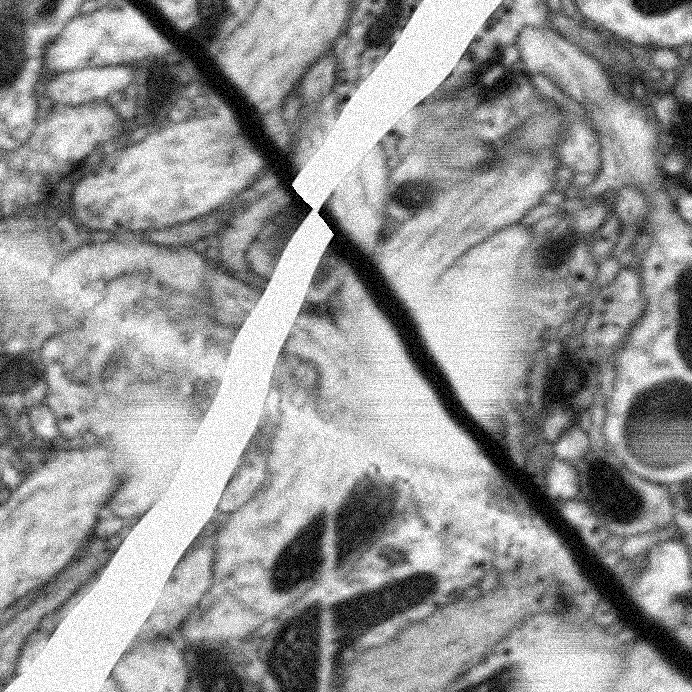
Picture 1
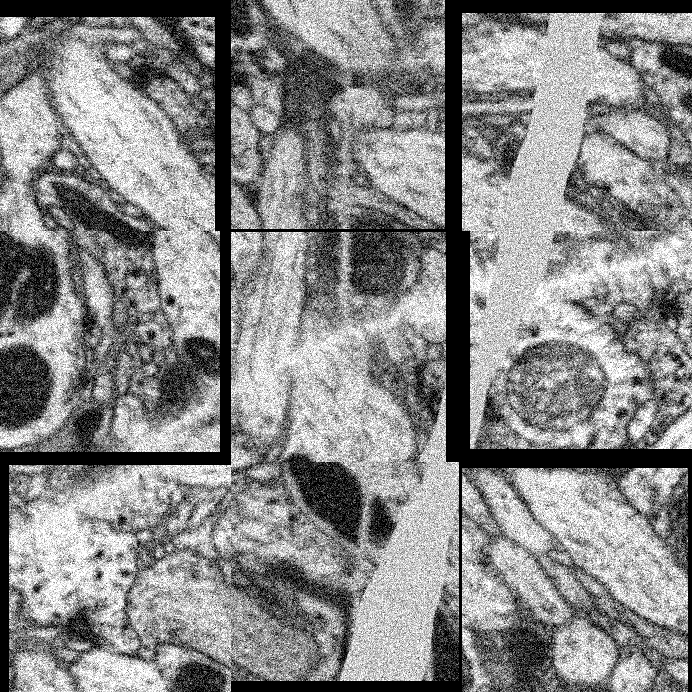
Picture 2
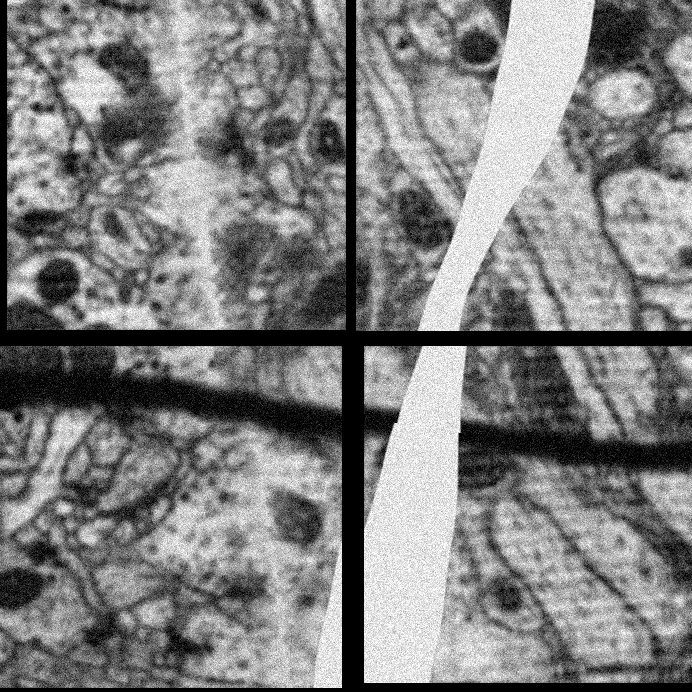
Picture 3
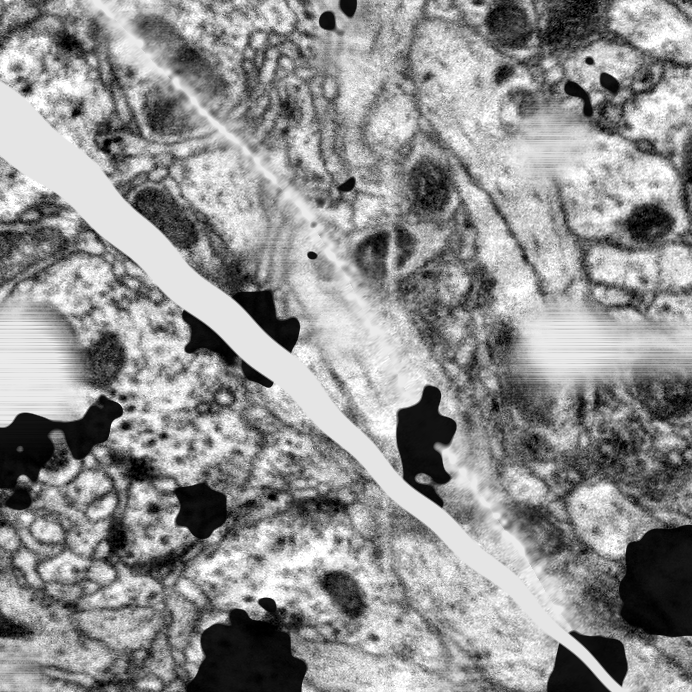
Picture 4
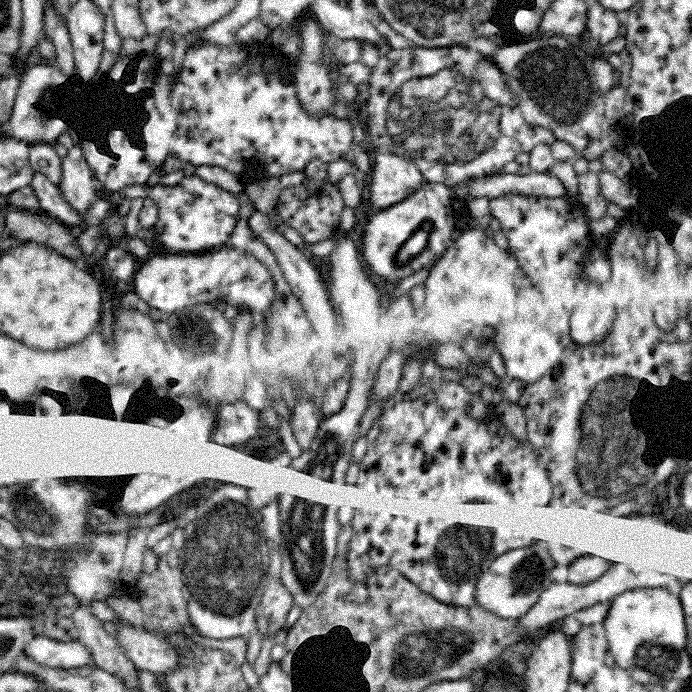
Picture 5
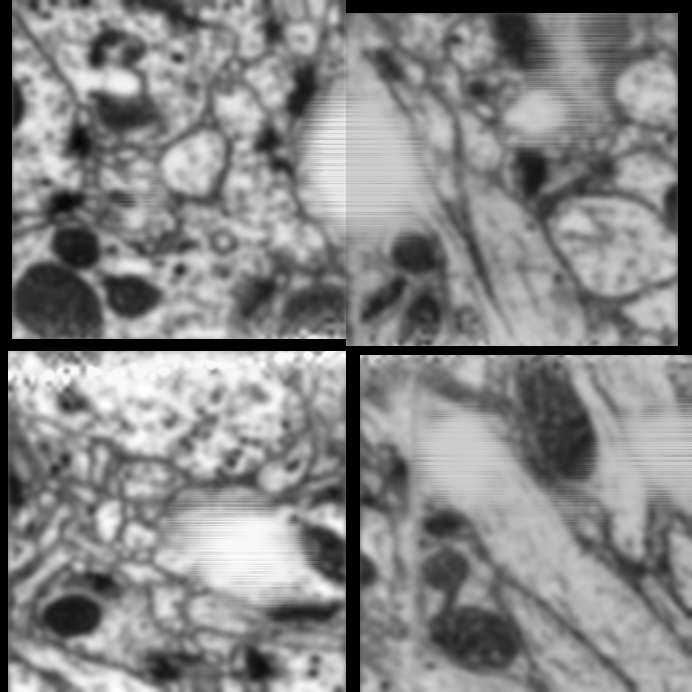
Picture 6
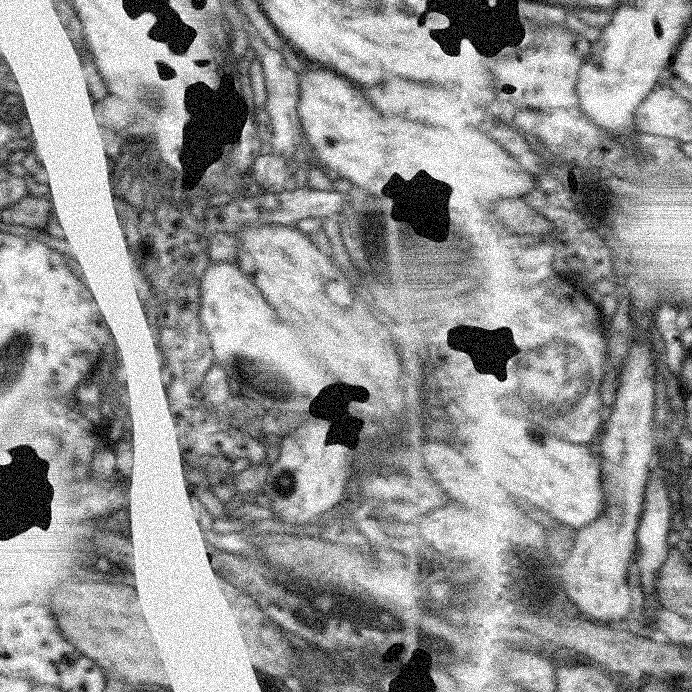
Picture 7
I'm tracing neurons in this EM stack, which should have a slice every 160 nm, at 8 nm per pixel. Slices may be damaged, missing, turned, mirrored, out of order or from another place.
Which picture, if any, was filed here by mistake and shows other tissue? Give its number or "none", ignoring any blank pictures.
5

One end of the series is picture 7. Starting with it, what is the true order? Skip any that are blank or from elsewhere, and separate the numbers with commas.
7, 2, 1, 4, 3, 6

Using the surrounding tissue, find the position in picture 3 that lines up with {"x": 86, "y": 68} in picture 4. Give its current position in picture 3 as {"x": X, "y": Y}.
{"x": 50, "y": 92}

